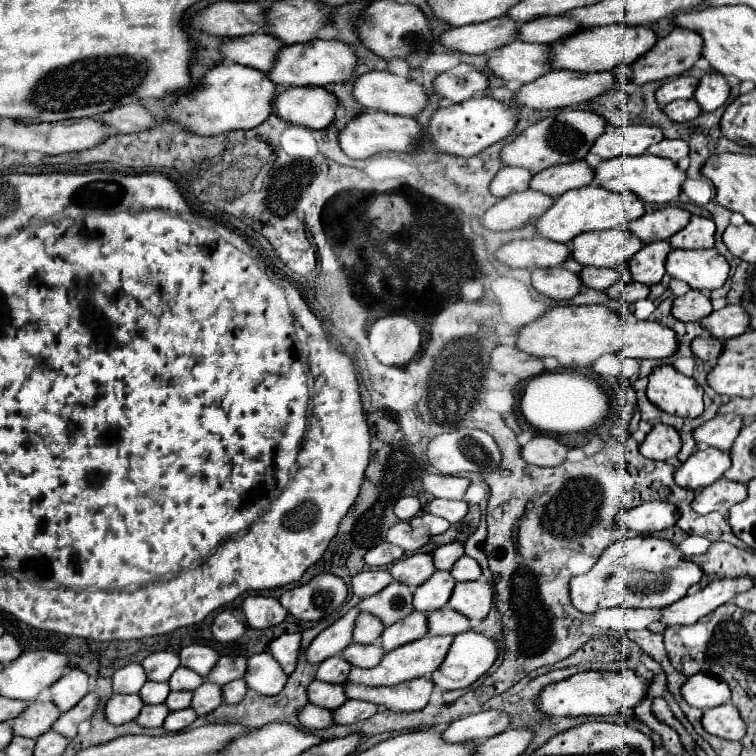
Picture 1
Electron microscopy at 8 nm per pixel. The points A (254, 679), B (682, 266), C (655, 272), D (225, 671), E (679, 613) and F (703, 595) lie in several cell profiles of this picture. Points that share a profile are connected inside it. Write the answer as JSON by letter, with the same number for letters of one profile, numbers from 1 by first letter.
{"A":1,"B":2,"C":3,"D":4,"E":5,"F":5}

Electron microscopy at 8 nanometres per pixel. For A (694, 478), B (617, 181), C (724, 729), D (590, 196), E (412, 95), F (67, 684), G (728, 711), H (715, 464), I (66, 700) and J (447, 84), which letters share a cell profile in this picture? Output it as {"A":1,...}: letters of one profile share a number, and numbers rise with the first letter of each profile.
{"A":1,"B":2,"C":3,"D":4,"E":5,"F":6,"G":3,"H":1,"I":6,"J":7}

